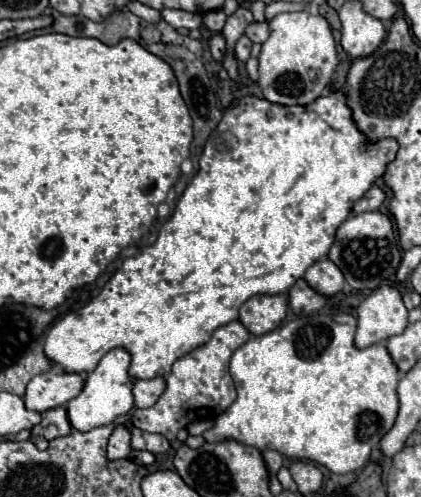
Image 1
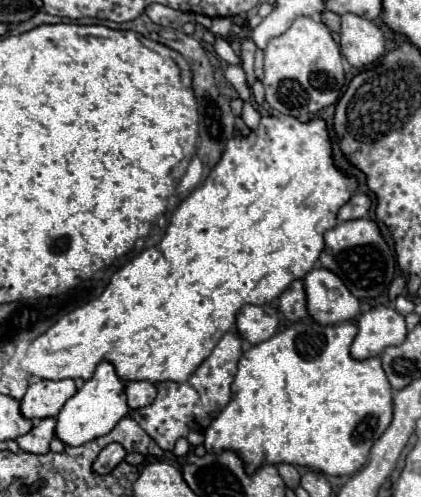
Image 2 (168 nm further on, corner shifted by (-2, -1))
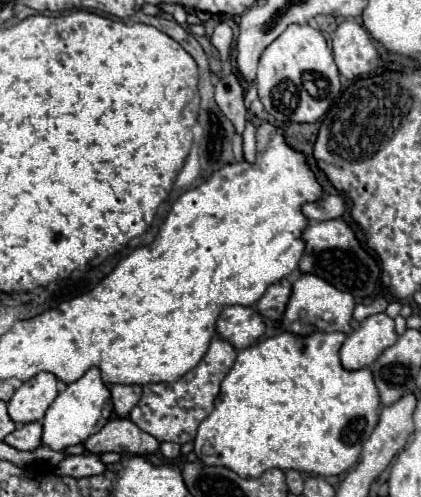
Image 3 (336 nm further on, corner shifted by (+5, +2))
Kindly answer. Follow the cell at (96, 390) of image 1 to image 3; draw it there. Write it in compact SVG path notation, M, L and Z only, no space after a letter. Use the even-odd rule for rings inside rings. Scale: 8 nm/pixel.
M90 368L80 380L72 382L66 386L64 392L58 394L58 398L52 402L48 408L44 422L42 422L42 444L62 452L68 446L82 444L88 436L96 434L112 416L112 400L110 400L110 390L100 378L98 368Z

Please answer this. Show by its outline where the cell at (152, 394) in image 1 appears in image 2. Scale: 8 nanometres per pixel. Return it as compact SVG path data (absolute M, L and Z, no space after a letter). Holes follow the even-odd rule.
M129 381L125 387L125 393L127 393L129 407L141 409L141 407L147 407L155 401L157 389L153 383L147 383L147 381Z

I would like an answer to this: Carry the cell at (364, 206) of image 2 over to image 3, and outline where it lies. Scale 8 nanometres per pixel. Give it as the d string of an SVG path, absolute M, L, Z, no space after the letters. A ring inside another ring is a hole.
M340 194L334 196L324 196L316 202L308 202L302 206L302 212L308 220L312 222L322 222L322 220L332 220L340 218L344 214L344 200Z

